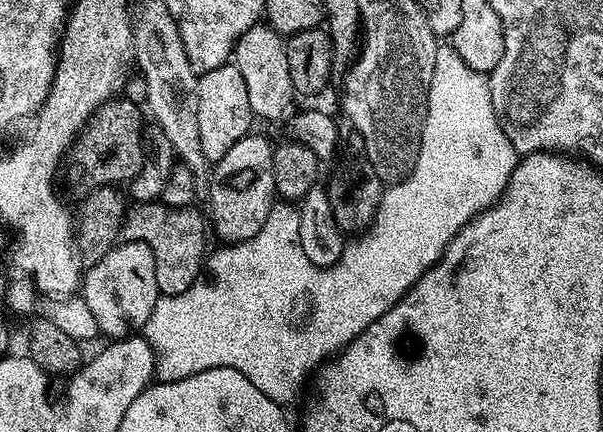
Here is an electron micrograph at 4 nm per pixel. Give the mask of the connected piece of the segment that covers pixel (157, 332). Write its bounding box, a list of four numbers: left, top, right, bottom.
[144,47,520,406]

